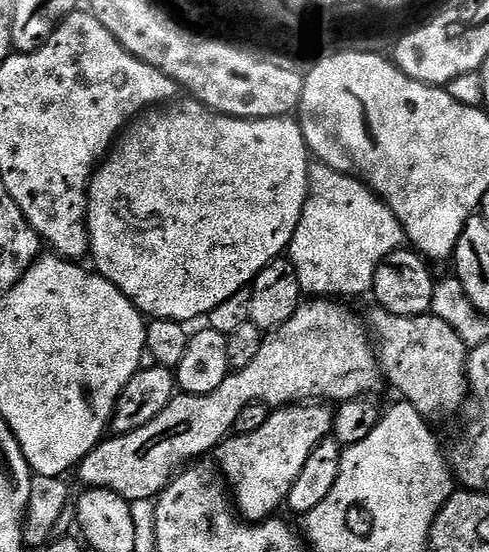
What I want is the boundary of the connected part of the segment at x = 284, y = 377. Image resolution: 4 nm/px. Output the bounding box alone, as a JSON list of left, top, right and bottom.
[77,298,381,503]

